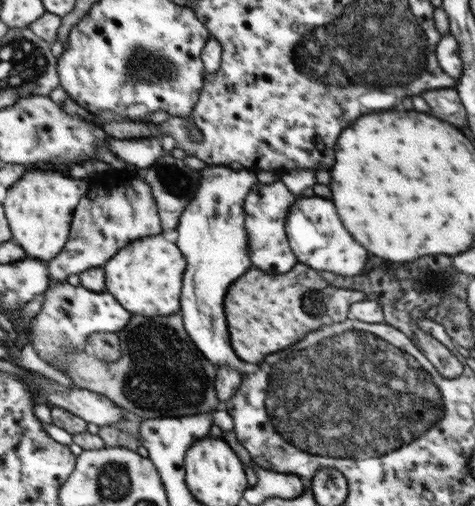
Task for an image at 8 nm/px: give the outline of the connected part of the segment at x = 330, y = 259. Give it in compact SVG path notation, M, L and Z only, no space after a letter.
M318 196L296 198L286 215L286 234L298 262L304 262L314 270L328 270L340 276L356 276L366 266L368 252L342 226L330 200Z

